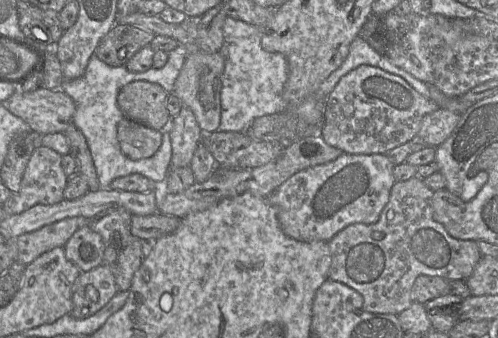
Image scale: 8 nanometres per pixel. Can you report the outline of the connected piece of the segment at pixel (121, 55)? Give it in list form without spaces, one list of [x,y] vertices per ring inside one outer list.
[[[114,24],[99,41],[94,54],[109,66],[124,66],[143,47],[149,46],[155,34],[146,29]]]

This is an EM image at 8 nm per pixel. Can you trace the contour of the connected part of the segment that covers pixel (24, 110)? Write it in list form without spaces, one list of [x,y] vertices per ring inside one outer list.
[[[16,86],[5,105],[12,114],[23,119],[37,136],[64,133],[73,123],[76,110],[73,99],[61,88],[50,90],[40,87],[23,92]]]

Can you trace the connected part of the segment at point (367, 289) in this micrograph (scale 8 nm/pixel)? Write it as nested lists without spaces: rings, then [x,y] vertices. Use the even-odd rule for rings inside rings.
[[[415,176],[406,181],[395,182],[392,186],[388,203],[383,208],[379,220],[374,224],[355,223],[345,227],[338,232],[330,241],[329,247],[332,257],[331,266],[329,269],[329,278],[333,281],[341,282],[348,287],[353,288],[359,292],[363,297],[363,310],[371,313],[390,313],[399,315],[402,311],[410,307],[413,303],[412,287],[420,275],[439,276],[447,280],[466,280],[473,272],[478,261],[482,257],[478,243],[475,240],[461,240],[451,236],[444,226],[437,222],[433,217],[432,198],[434,191],[432,191],[425,184],[424,180],[419,176]]]

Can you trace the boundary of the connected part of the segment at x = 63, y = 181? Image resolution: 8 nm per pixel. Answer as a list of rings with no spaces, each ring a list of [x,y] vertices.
[[[38,145],[25,169],[20,190],[3,204],[5,216],[20,214],[36,205],[53,205],[64,199],[69,177],[62,167],[62,155]]]

